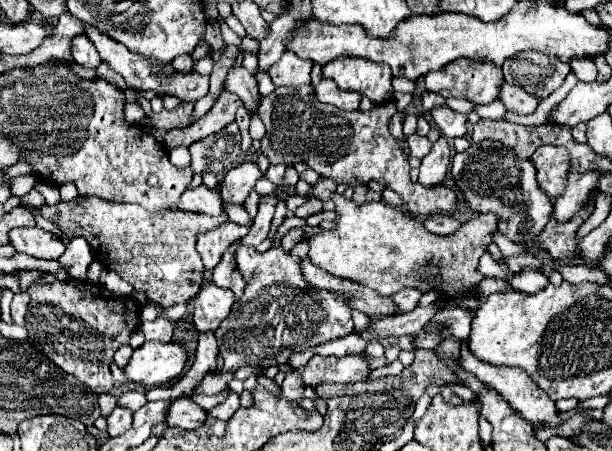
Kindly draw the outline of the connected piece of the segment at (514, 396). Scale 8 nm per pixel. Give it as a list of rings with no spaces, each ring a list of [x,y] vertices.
[[[461,342],[461,356],[459,356],[459,366],[467,372],[471,372],[473,376],[477,376],[483,384],[491,386],[493,390],[497,390],[499,394],[503,394],[503,398],[521,412],[521,416],[527,422],[547,422],[549,426],[559,426],[559,412],[555,408],[555,402],[527,376],[527,372],[523,372],[523,368],[513,368],[513,366],[495,366],[495,364],[487,364],[481,362],[479,358],[475,358],[467,346],[467,342]]]

